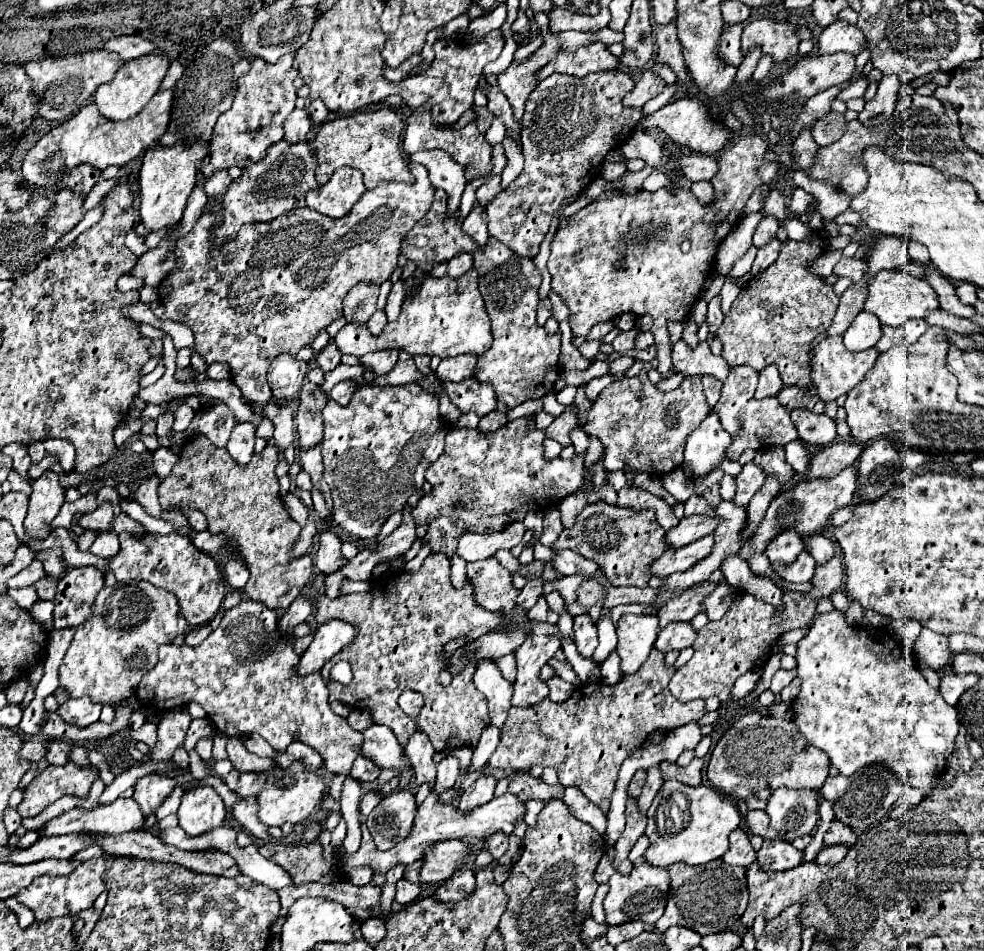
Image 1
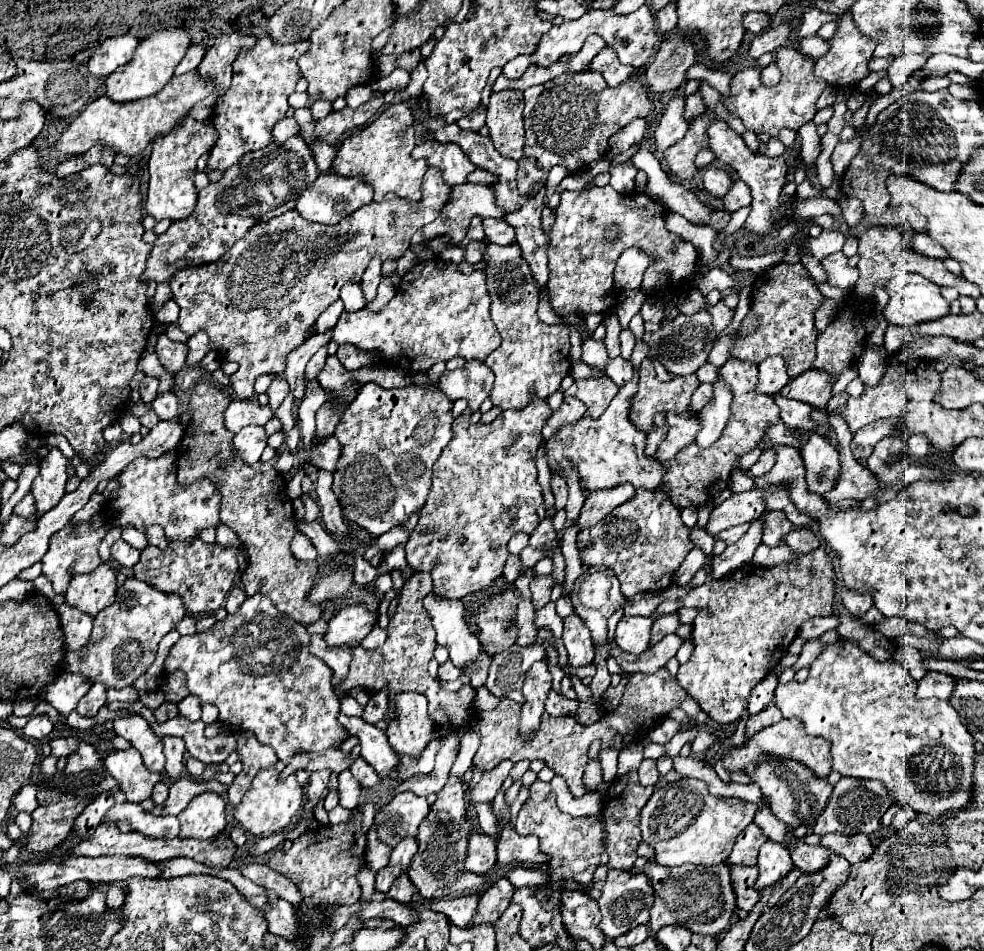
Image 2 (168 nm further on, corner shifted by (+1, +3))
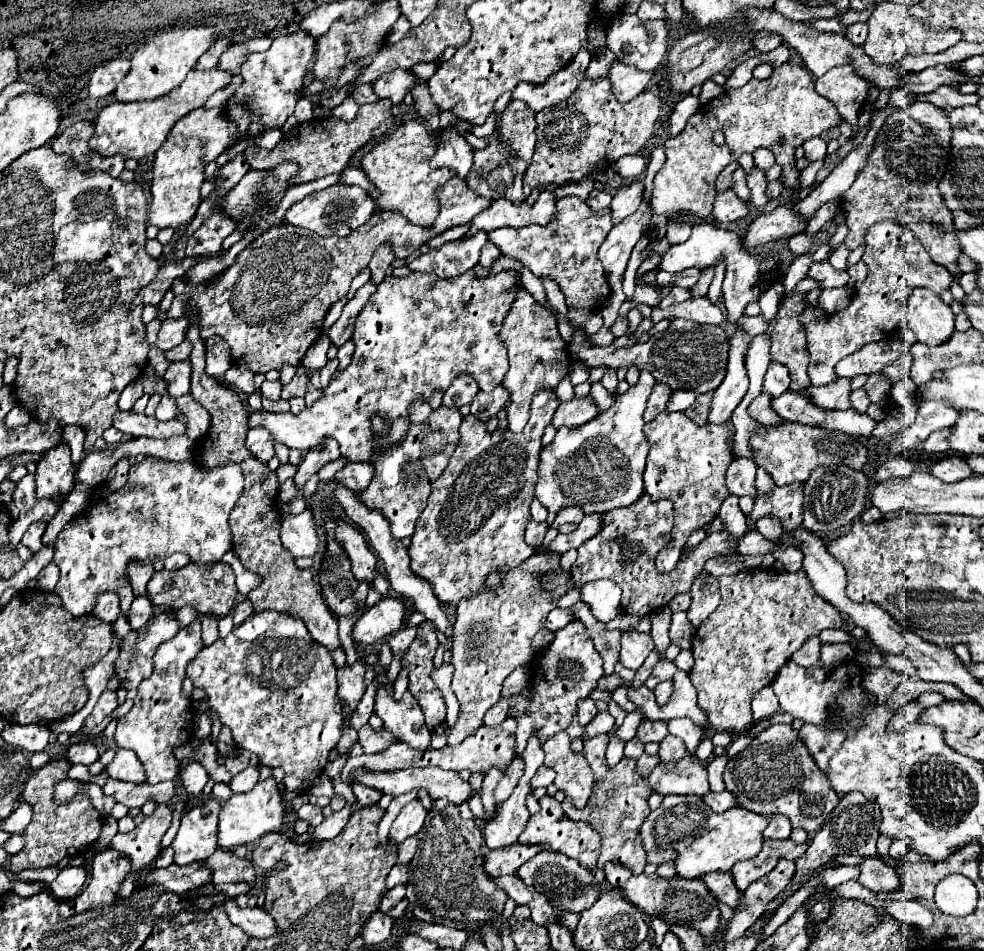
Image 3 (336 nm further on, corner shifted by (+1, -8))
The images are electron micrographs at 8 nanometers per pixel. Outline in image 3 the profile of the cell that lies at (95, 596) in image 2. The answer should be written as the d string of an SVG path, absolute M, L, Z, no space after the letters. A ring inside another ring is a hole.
M104 591L96 597L96 605L90 611L92 617L106 621L106 623L114 623L116 617L120 613L120 603L118 603L118 595L114 591Z

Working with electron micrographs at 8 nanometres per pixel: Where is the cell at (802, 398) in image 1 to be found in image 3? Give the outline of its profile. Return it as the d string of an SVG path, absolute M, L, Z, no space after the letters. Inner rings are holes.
M836 379L834 383L824 385L824 387L810 385L804 393L810 397L810 401L816 407L822 407L822 409L850 409L850 401L848 401L850 381L848 379Z

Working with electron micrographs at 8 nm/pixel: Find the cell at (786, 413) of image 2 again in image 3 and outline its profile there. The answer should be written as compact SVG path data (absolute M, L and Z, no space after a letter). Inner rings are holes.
M760 393L752 405L748 407L750 417L754 417L756 421L764 423L764 425L782 425L786 419L782 419L774 409L772 409L772 397Z

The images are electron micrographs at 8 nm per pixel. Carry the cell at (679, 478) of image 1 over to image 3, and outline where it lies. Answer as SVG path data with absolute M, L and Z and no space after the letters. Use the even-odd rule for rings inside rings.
M642 373L642 381L638 381L634 387L630 387L624 395L616 395L616 403L602 415L594 417L586 425L580 427L560 427L556 431L554 441L542 449L540 453L540 465L538 465L538 481L536 481L536 499L548 509L548 525L556 519L558 511L562 507L582 507L584 513L606 513L618 507L628 507L634 503L642 493L642 473L646 465L646 455L648 455L648 441L644 435L644 421L642 413L646 407L646 399L652 391L654 381L644 381L648 373Z

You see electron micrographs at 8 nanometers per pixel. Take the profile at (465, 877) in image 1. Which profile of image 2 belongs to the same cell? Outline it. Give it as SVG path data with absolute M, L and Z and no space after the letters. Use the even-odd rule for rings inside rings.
M464 896L456 900L436 900L430 906L434 912L442 912L458 928L472 928L478 908L478 896Z

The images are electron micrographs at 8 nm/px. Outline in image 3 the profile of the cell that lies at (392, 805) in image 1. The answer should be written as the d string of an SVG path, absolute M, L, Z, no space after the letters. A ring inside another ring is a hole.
M418 799L410 801L402 811L400 815L396 817L396 821L392 823L390 827L390 841L394 845L400 845L404 839L408 839L410 835L416 835L422 825L424 825L424 819L426 819L426 809L422 807L422 803Z

